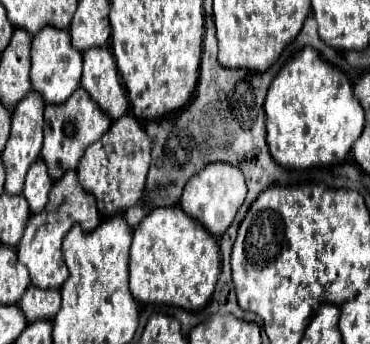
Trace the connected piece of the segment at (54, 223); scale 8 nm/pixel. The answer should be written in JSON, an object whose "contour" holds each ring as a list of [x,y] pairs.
{"contour":[[[69,171],[63,179],[55,181],[53,189],[49,191],[49,203],[41,213],[35,213],[29,217],[23,239],[17,245],[17,255],[19,261],[29,269],[31,283],[35,287],[43,289],[61,289],[65,279],[69,277],[67,265],[63,261],[63,251],[61,251],[61,239],[67,235],[67,231],[79,223],[83,231],[93,231],[101,221],[101,215],[95,205],[93,193],[85,191],[79,181],[77,173]]]}

